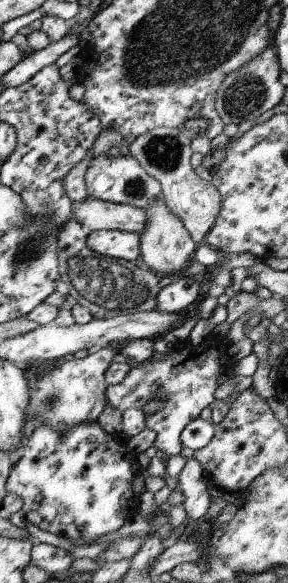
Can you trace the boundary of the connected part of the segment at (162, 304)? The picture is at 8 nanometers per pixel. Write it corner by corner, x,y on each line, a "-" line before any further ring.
180,277
158,292
154,310
170,312
170,314
178,313
179,310
194,302
199,288
198,278

